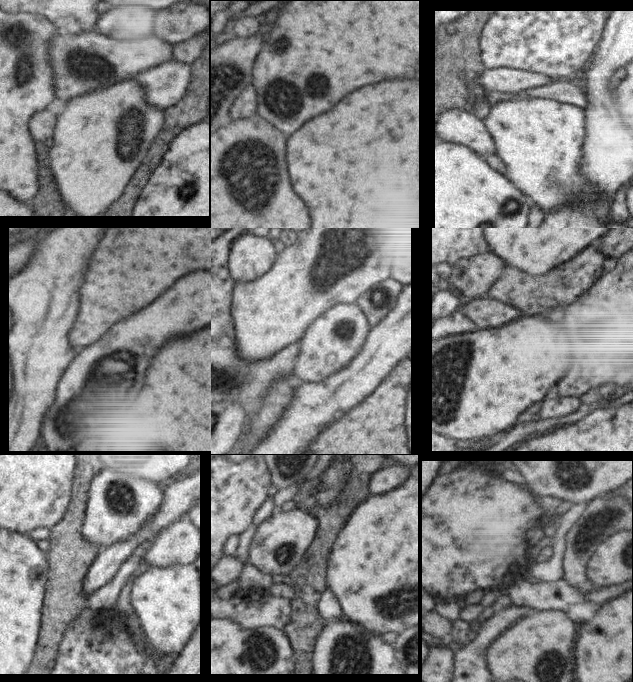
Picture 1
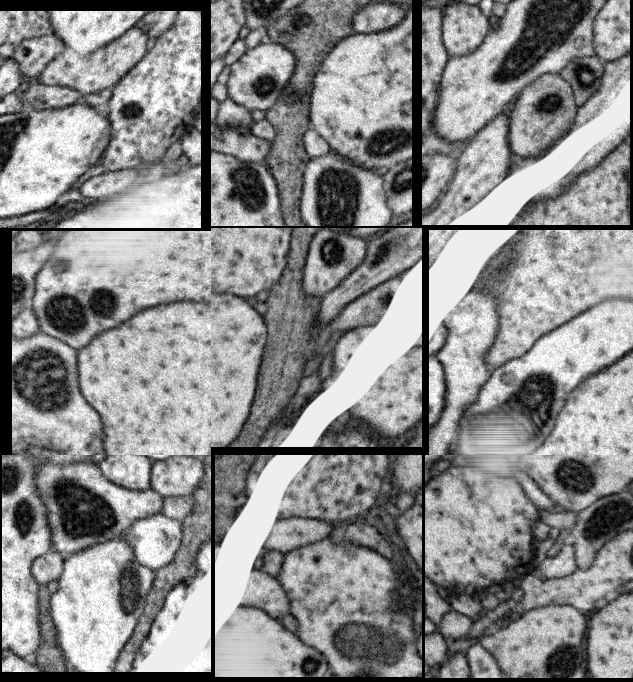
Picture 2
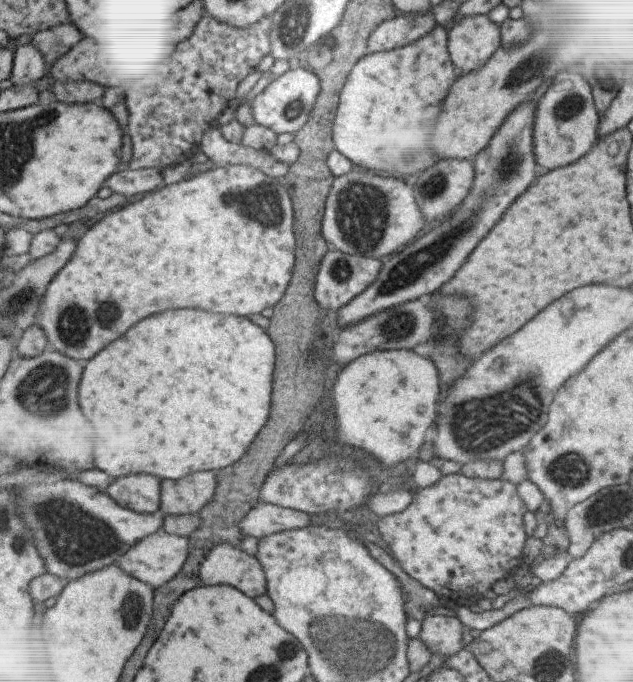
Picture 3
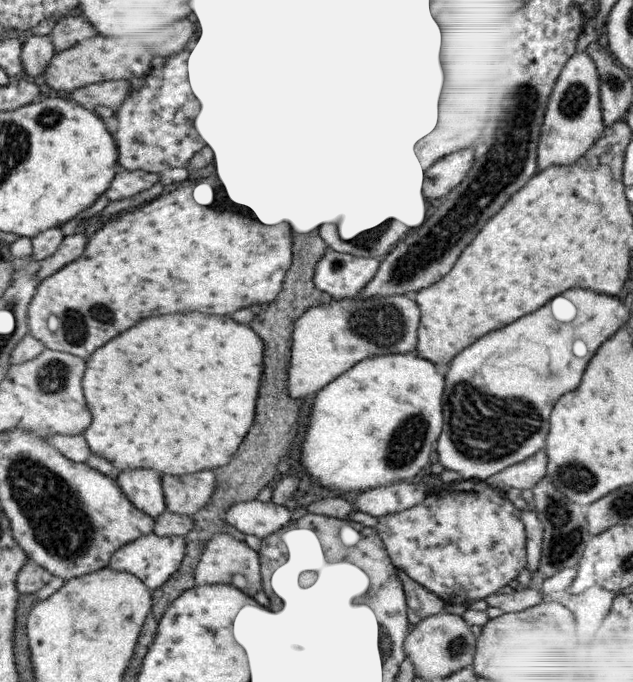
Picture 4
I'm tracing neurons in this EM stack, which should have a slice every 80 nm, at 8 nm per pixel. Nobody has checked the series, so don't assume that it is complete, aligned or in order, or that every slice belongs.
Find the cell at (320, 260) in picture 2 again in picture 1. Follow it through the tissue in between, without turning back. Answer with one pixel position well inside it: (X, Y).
(118, 506)

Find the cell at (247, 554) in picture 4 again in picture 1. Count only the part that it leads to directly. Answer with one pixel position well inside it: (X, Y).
(458, 127)

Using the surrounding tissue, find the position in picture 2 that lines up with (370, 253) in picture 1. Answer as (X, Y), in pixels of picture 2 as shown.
(574, 28)

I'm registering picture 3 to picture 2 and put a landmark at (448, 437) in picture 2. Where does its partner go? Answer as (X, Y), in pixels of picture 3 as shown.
(437, 436)

